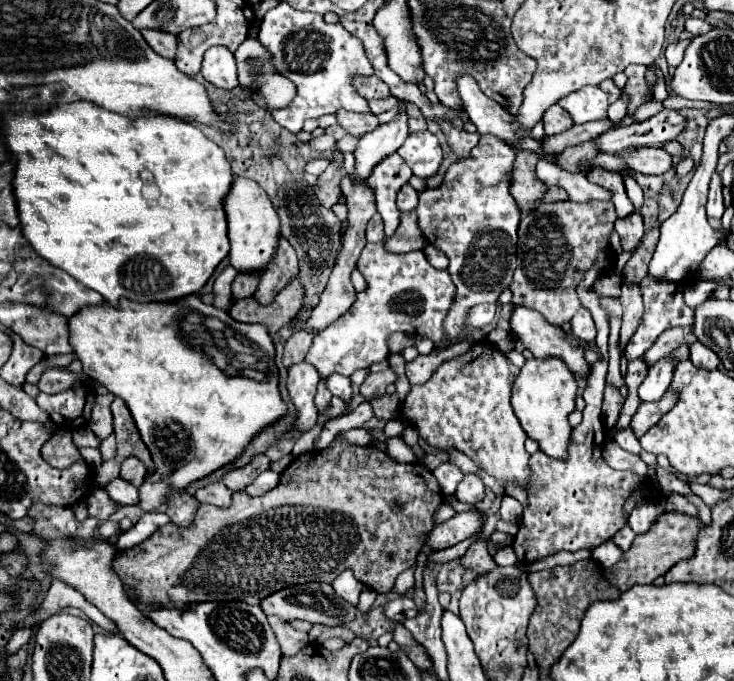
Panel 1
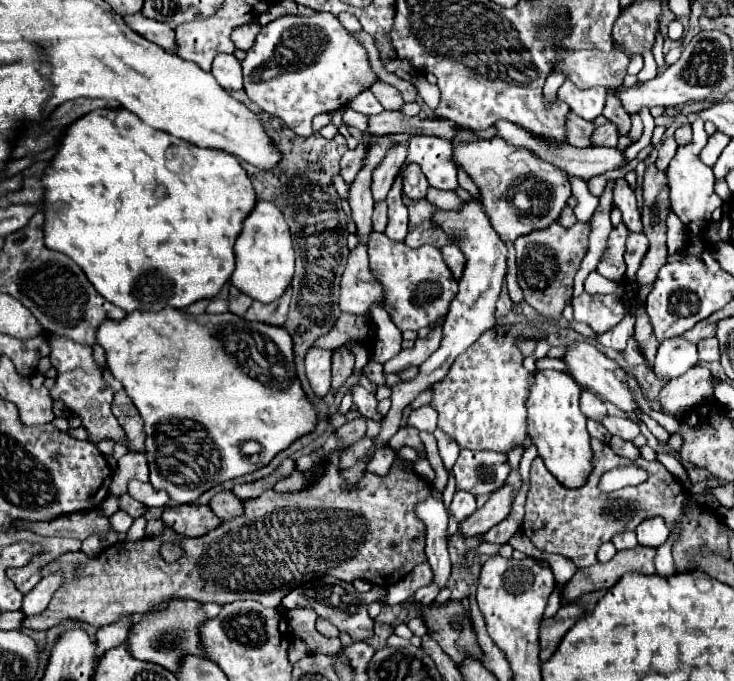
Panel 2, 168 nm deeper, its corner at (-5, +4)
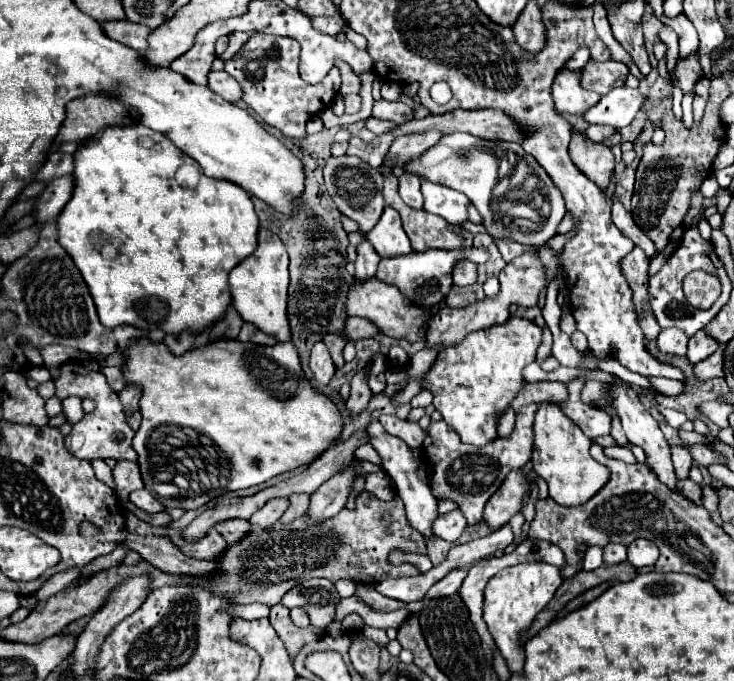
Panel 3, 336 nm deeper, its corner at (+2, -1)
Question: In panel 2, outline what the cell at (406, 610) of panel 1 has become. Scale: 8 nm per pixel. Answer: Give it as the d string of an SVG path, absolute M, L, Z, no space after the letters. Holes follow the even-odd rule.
M434 582L430 584L430 586L422 586L420 590L416 590L416 600L420 602L420 604L432 604L434 602L434 598L438 596L438 592L440 592L442 588L440 586L434 586Z

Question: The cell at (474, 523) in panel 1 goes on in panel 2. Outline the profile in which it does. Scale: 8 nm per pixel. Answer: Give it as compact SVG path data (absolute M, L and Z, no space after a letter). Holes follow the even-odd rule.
M510 484L502 486L498 492L494 492L488 498L488 502L480 510L476 510L476 514L472 514L470 518L466 518L460 524L460 530L466 536L480 536L480 534L488 532L492 526L496 526L510 514L512 500L514 500L512 486Z

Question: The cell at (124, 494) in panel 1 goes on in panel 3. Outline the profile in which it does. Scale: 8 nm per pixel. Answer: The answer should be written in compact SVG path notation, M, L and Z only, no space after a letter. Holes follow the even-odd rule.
M145 489L133 491L133 493L129 495L129 499L131 499L131 503L135 503L139 509L143 509L143 511L147 511L147 513L159 513L159 511L165 511L165 507L163 507L149 491L145 491Z

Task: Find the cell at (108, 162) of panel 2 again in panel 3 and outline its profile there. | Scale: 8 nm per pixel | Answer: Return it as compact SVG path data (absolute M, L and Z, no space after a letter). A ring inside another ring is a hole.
M131 125L131 127L103 127L103 131L99 131L99 135L95 135L95 139L85 139L83 145L79 145L79 149L73 153L73 195L67 201L67 205L63 207L63 211L57 215L55 223L57 223L57 237L59 237L59 245L63 245L63 249L69 253L69 257L75 261L77 269L81 271L91 297L97 305L97 313L103 325L107 327L117 327L117 325L133 325L145 331L151 329L163 329L165 333L181 333L185 329L191 331L203 331L205 327L209 327L211 323L215 323L227 309L227 305L231 303L231 291L229 291L229 283L227 283L227 275L229 271L247 255L251 255L251 251L255 249L257 243L257 231L259 231L259 219L253 211L253 201L249 197L249 193L245 189L241 189L239 185L235 185L233 181L225 181L225 179L213 179L207 175L201 175L201 181L195 189L183 189L181 185L177 185L177 181L173 179L175 171L187 163L187 155L183 151L179 151L165 135L151 131L145 125ZM141 137L149 137L151 145L145 147L141 143Z

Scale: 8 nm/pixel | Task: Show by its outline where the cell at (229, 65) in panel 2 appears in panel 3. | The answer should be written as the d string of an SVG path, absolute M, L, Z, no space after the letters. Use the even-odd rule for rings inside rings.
M211 71L209 73L209 89L231 103L237 103L243 95L239 83L227 71Z

